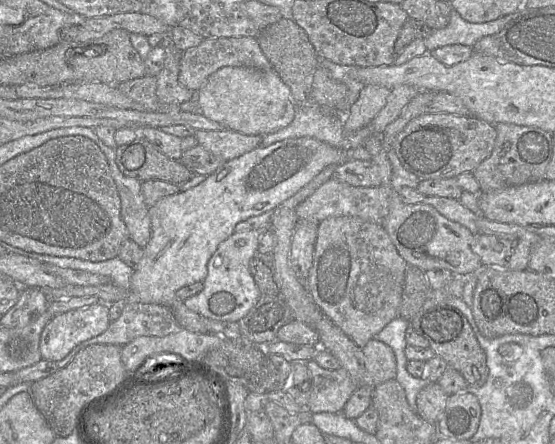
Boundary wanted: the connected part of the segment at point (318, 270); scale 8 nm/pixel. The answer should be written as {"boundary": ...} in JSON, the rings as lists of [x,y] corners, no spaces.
{"boundary":[[[335,216],[318,224],[308,292],[324,315],[359,348],[399,317],[407,263],[382,225],[355,216]]]}

